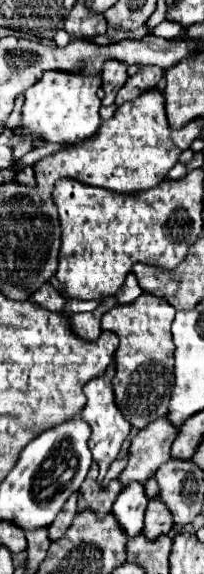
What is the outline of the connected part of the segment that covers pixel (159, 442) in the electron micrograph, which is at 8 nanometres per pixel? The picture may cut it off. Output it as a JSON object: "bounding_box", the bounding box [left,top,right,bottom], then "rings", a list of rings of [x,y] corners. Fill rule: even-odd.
{"bounding_box":[120,417,176,487],"rings":[[[166,417],[156,419],[150,427],[142,429],[130,443],[130,457],[126,469],[120,473],[122,487],[128,483],[146,483],[156,475],[158,467],[170,459],[170,443],[176,439],[174,427],[166,423]]]}

